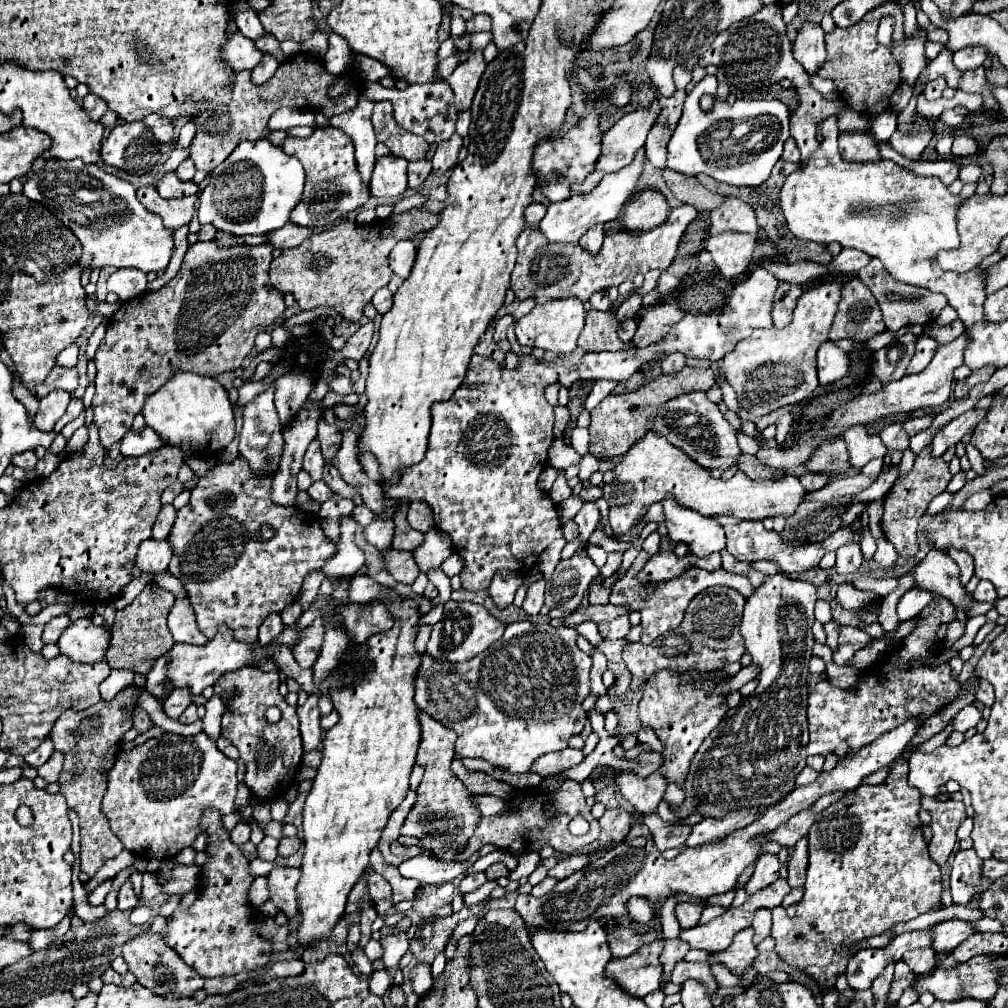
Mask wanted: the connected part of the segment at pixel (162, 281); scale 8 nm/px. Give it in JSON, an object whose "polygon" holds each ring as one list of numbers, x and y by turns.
{"polygon":[[184,225,180,227,173,233,173,240,175,243,175,249,173,251,173,255,171,257,171,261,167,266,165,272,158,276,152,282,148,282,147,292,153,292,159,290,161,287,166,285,179,271,181,268,181,264,183,261,183,257,189,248,189,243,187,240,187,236,189,234,189,226]]}

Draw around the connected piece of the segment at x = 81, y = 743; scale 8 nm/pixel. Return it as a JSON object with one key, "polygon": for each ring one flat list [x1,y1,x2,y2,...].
{"polygon":[[135,685,125,687,115,699,99,701,83,711,63,711,63,715,55,721,51,729,51,739,55,743,55,751,65,753,65,765,59,777,61,793,67,799,67,805,77,811,79,827,81,827,81,871,89,877,111,857,123,851,123,843,119,843,117,835,113,835,107,817,101,811,101,801,107,787,107,773,113,767,117,753,121,749,121,741,125,731,131,729,131,713,135,707,135,697,139,689]]}

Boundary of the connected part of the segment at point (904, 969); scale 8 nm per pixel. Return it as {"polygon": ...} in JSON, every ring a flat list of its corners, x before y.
{"polygon":[[905,961,895,963,895,975,893,975,893,981,891,981,889,995,887,995,889,1001,895,1003,895,1001,903,995,903,991,905,991,907,987,911,987,913,981,915,981,915,973,907,967,907,963,905,963]]}

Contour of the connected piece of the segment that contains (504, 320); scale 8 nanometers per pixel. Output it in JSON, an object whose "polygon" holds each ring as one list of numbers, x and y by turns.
{"polygon":[[505,315,505,317,501,317,501,319,495,321,495,335,493,335,493,337,495,337,495,341,497,341,499,345,505,345,505,343,507,343,507,341,505,341,505,339,507,339,507,329,513,325,513,321,515,321,513,315]]}

